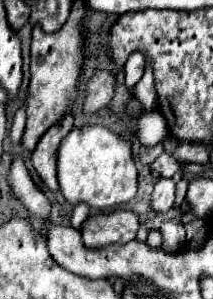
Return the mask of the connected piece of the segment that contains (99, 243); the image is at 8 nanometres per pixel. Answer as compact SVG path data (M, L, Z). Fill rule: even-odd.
M131 210L99 212L85 220L83 242L87 248L103 248L107 244L127 244L135 240L139 216Z

